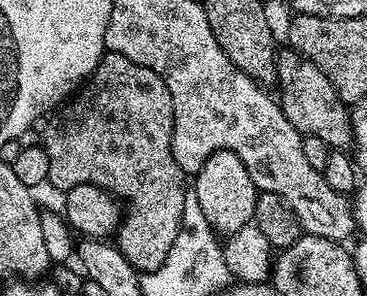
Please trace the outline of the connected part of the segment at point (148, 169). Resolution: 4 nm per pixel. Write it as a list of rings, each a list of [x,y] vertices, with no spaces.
[[[106,51],[93,75],[78,88],[69,102],[50,115],[50,119],[48,133],[44,136],[50,179],[93,183],[100,190],[124,201],[124,225],[119,226],[116,232],[117,246],[139,273],[160,269],[180,233],[184,197],[188,190],[184,172],[180,165],[176,165],[176,157],[172,153],[174,110],[172,93],[168,93],[166,82],[150,67],[136,65],[136,61],[128,61],[128,57],[115,51]]]

